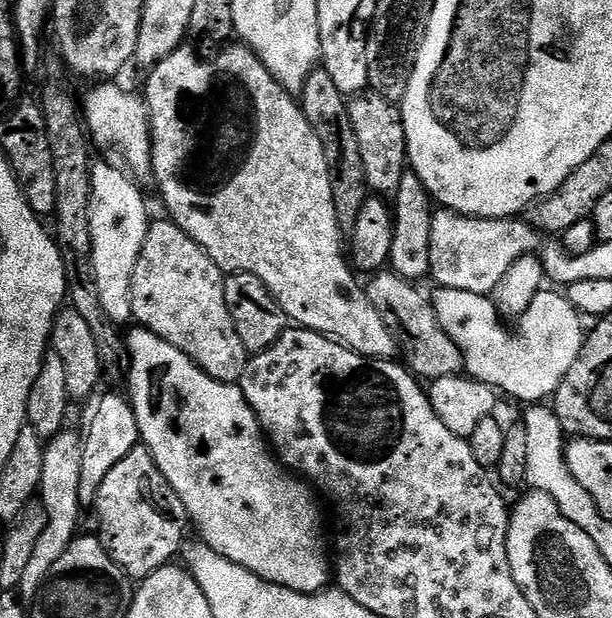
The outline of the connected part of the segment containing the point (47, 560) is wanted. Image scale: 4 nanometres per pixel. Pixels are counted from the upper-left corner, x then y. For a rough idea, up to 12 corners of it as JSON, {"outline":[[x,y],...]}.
{"outline":[[84,436],[43,448],[45,533],[18,585],[34,600],[77,538]]}

